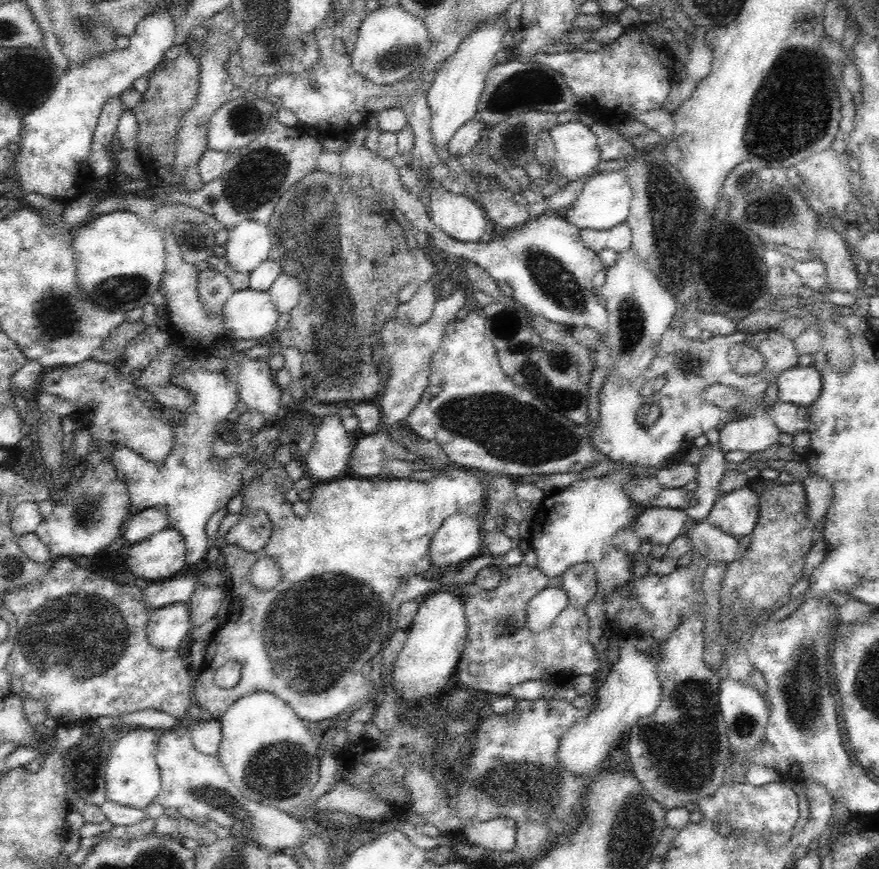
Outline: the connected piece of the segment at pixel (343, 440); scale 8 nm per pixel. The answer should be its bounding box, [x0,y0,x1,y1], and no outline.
[304,412,354,482]

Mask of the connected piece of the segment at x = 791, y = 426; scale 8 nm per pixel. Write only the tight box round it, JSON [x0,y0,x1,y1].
[770,400,808,434]

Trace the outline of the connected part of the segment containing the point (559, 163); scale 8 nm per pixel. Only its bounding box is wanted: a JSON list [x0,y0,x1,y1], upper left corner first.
[550,121,603,181]

